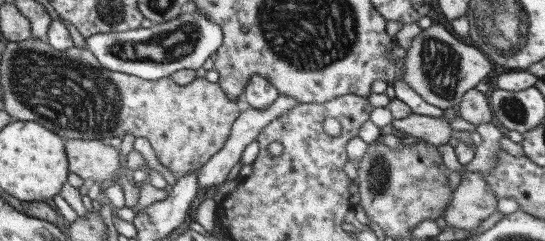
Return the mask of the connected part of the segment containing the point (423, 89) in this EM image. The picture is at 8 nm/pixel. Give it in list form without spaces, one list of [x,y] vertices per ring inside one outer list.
[[[432,25],[417,35],[407,48],[407,57],[401,61],[405,66],[404,76],[400,76],[421,97],[441,110],[457,108],[463,94],[475,88],[491,71],[490,59],[478,48],[459,42],[442,25]]]

